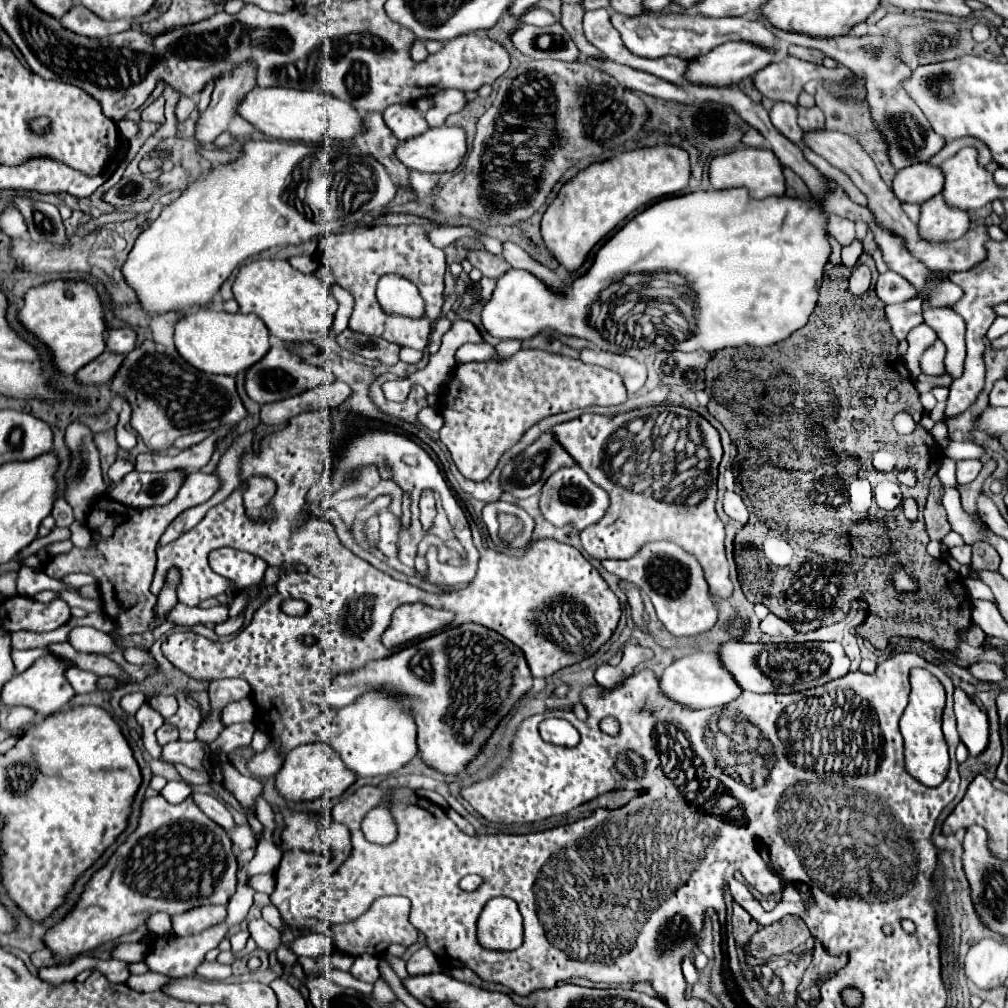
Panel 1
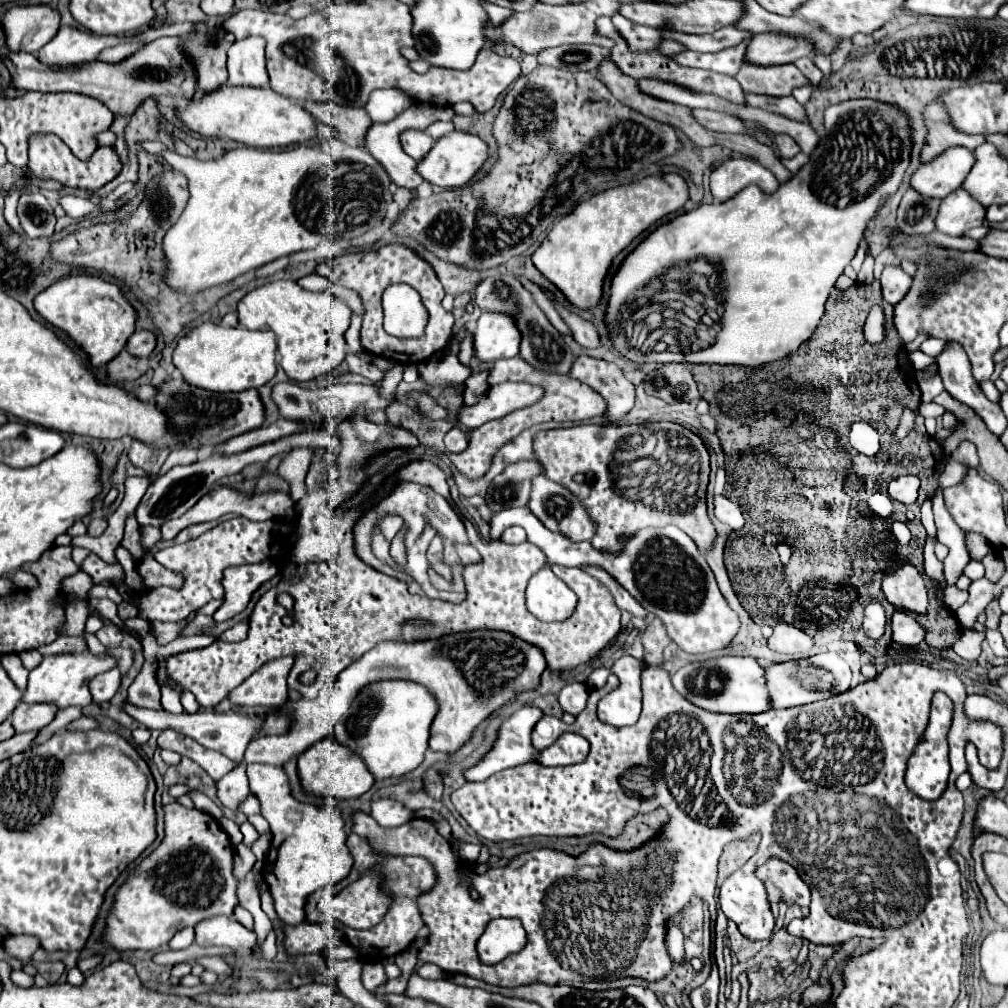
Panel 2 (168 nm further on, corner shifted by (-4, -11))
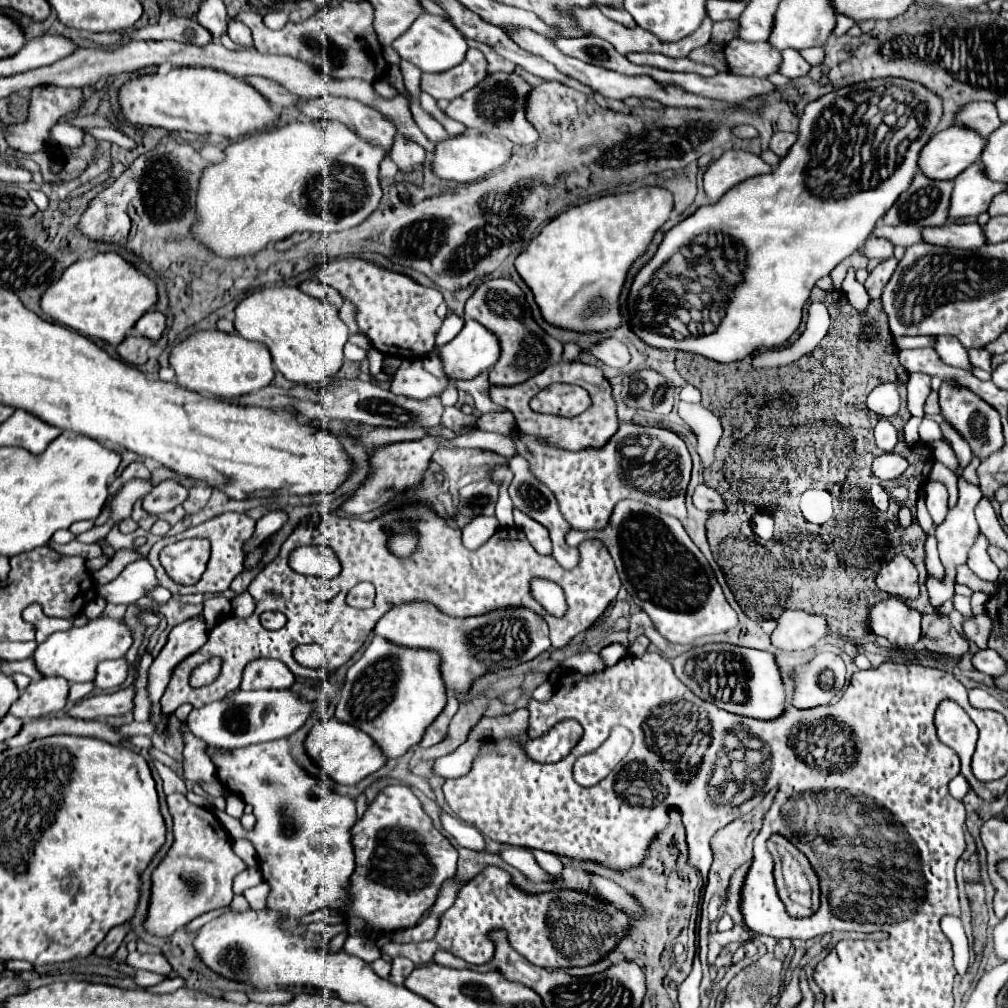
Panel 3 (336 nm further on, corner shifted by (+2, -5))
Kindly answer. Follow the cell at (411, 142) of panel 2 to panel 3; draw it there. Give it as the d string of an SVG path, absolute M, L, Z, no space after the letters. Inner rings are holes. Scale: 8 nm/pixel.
M395 137L395 143L389 151L391 161L399 167L401 173L411 173L415 165L425 163L425 149L421 145L405 139L405 137Z

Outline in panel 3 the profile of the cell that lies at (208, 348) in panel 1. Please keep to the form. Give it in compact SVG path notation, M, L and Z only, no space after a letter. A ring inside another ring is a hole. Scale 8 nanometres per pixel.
M199 331L173 347L171 367L175 369L177 383L181 387L223 399L237 399L245 393L263 389L275 377L271 353L263 343L247 341L237 333L227 335L221 331Z

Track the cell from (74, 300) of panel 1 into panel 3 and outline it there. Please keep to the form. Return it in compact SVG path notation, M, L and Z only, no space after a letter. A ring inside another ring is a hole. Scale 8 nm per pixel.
M97 253L89 259L79 259L71 267L65 269L63 277L49 285L47 291L41 297L41 309L47 317L51 317L55 323L69 327L81 335L101 339L113 345L119 345L127 333L133 329L133 325L139 321L143 313L147 313L157 303L157 285L151 281L143 271L139 271L133 263L125 261L119 253Z

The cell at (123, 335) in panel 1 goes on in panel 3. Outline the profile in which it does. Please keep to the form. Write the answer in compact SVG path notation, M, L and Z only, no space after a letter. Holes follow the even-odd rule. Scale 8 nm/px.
M147 311L139 321L137 325L133 327L133 333L139 333L151 341L159 341L159 337L163 335L165 331L165 325L167 325L167 317L159 311Z

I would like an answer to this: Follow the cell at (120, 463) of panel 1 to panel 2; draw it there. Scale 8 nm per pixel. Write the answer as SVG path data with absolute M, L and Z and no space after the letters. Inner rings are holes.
M129 515L127 523L125 523L125 537L123 537L123 547L129 547L129 551L133 551L133 559L141 559L143 557L143 549L139 545L139 523L133 515Z

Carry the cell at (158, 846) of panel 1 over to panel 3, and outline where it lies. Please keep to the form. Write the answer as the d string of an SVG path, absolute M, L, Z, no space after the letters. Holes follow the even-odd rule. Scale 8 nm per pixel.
M179 793L169 795L167 803L173 815L175 843L153 873L153 895L145 921L147 931L157 937L175 933L179 927L211 909L227 907L233 899L233 877L247 869L243 859L233 853L231 837L219 821L215 825L215 815L209 809L189 803L185 795Z

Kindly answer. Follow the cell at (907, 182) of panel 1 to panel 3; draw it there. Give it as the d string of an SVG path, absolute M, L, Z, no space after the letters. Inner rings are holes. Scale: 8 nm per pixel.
M951 125L933 135L923 147L919 167L929 179L955 179L963 169L979 161L983 149L985 139L973 133L973 129Z

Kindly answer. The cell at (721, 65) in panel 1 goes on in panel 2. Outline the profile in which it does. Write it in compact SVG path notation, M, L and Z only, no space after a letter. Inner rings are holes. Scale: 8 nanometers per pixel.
M761 33L751 37L745 59L749 59L749 63L757 63L759 67L771 67L793 63L799 57L811 55L811 51L811 45L803 39L793 39L781 33Z

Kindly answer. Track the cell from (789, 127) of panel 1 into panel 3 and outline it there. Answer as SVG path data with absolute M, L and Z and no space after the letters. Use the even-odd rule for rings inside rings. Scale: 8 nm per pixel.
M779 131L779 133L775 133L775 135L771 137L769 149L771 149L775 155L785 157L787 151L789 151L789 147L791 147L795 141L797 141L797 135L795 135L795 133L783 133L783 131Z

